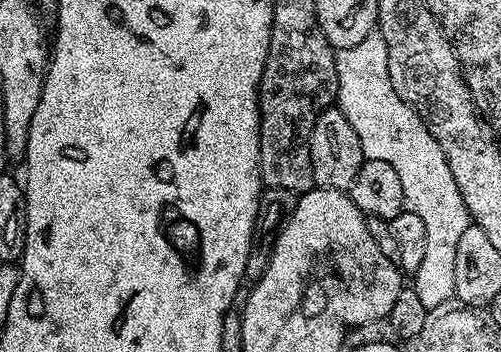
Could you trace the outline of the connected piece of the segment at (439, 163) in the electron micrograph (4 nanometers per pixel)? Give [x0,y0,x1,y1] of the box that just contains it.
[334,32,472,309]

